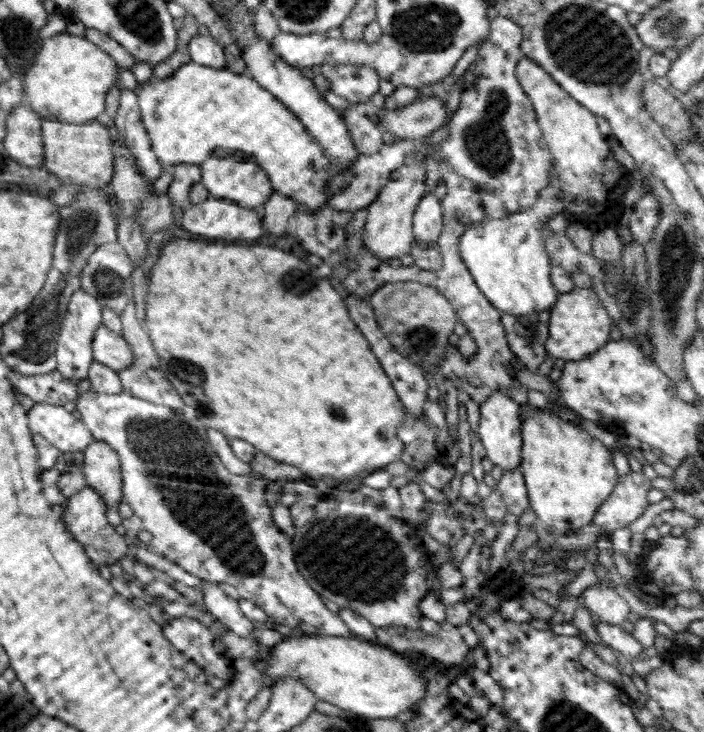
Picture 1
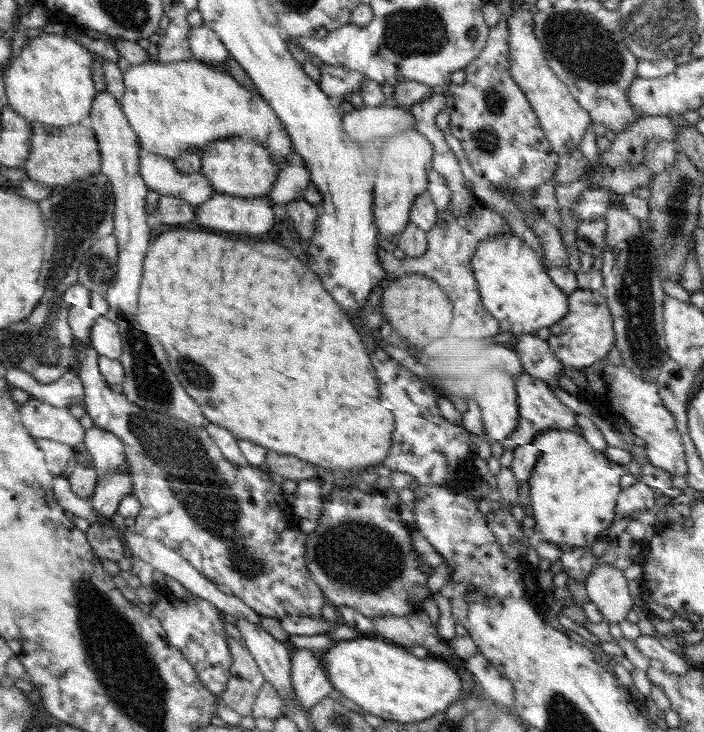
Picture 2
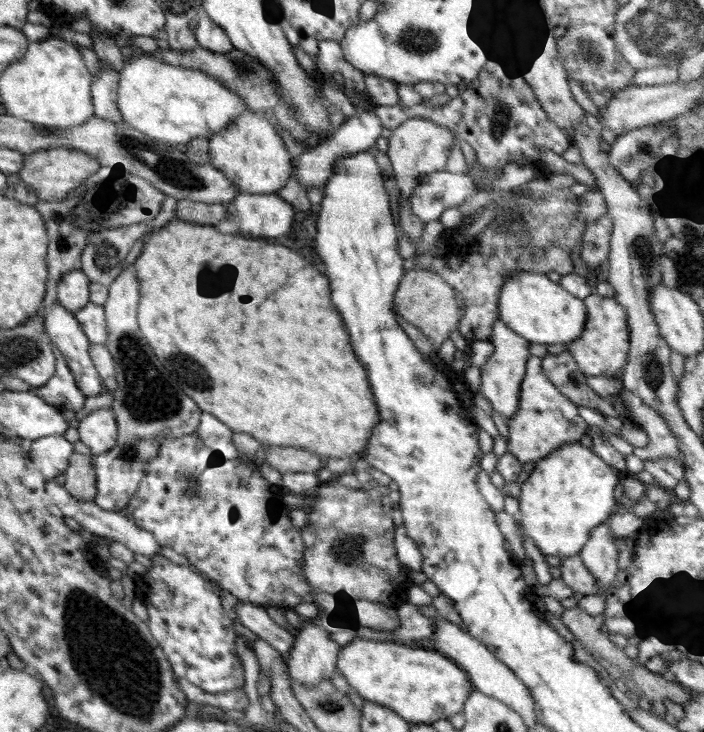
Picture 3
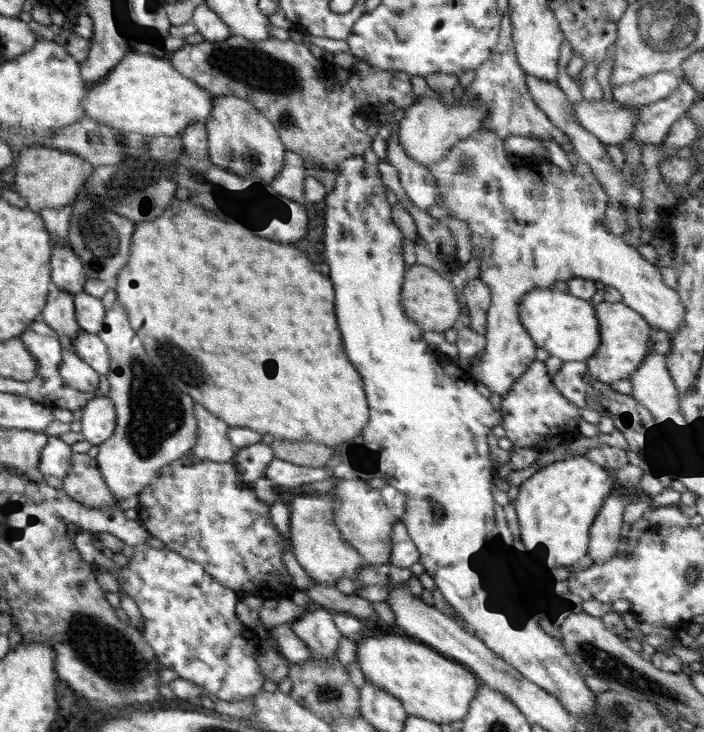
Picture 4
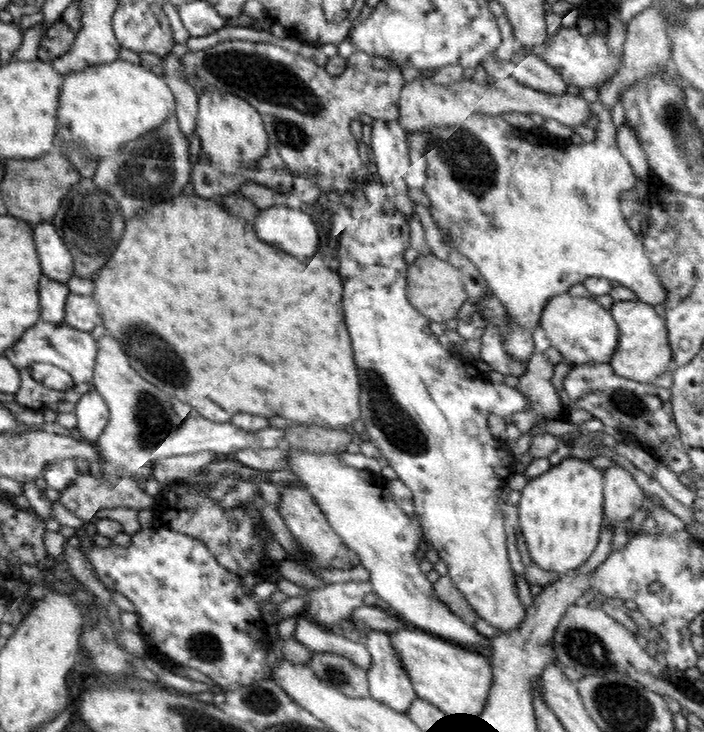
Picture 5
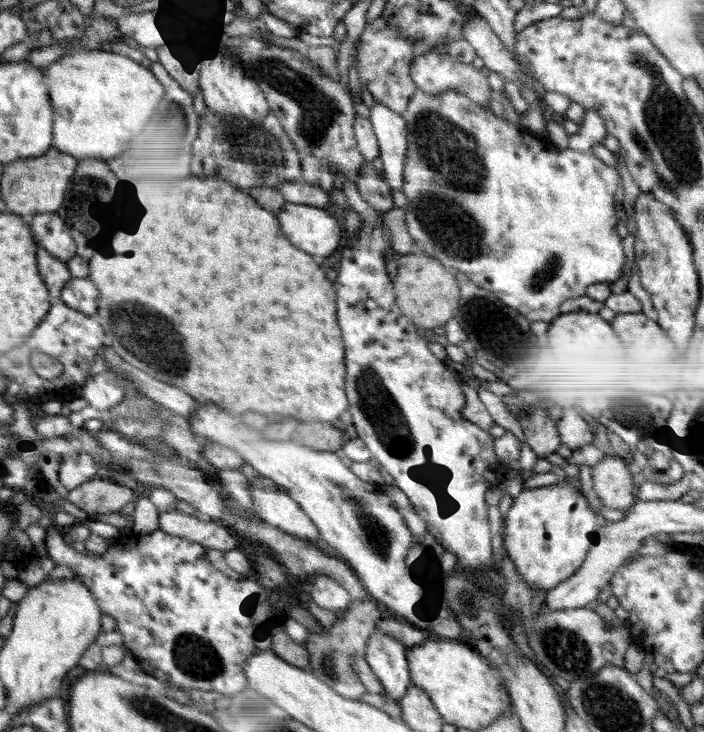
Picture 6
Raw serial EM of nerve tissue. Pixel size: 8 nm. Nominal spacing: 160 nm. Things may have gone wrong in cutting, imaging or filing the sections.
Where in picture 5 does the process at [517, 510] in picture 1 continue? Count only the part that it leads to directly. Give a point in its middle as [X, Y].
[537, 384]

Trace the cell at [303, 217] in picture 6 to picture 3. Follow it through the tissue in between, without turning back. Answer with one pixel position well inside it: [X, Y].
[268, 216]

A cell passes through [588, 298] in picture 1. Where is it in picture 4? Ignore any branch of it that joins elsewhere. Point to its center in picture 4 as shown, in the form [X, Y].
[625, 336]

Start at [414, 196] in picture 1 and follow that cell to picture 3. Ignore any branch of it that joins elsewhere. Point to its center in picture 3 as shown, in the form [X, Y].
[418, 147]

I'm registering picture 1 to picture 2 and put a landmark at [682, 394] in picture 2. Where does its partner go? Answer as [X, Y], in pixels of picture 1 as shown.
[688, 396]

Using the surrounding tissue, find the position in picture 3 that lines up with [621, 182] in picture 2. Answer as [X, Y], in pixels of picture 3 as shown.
[627, 184]

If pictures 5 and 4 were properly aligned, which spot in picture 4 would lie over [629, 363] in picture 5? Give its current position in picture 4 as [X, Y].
[622, 370]

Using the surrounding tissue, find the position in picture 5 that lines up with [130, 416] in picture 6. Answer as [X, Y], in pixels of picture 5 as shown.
[123, 423]

